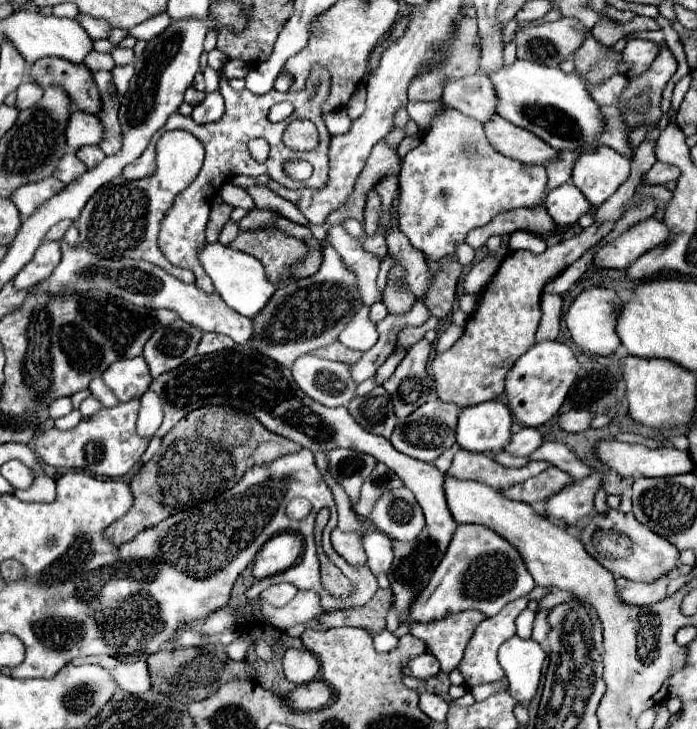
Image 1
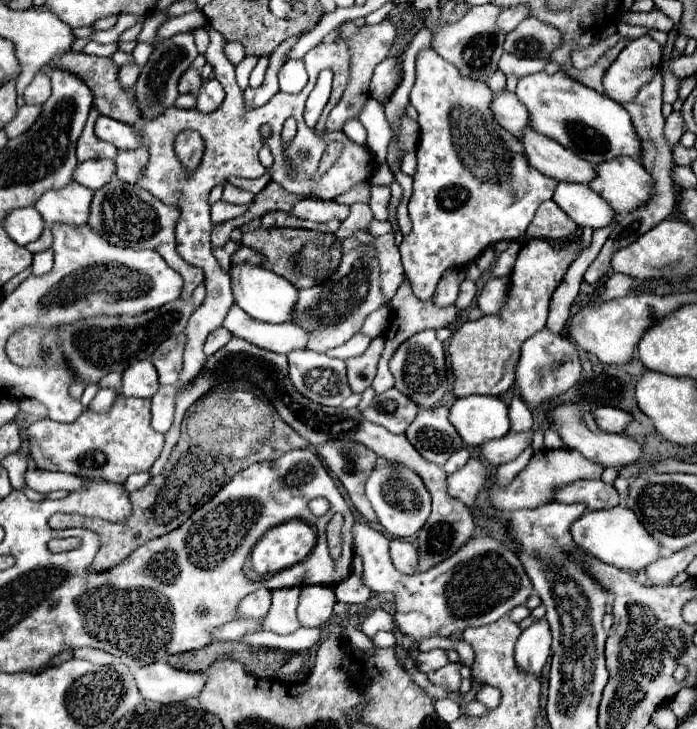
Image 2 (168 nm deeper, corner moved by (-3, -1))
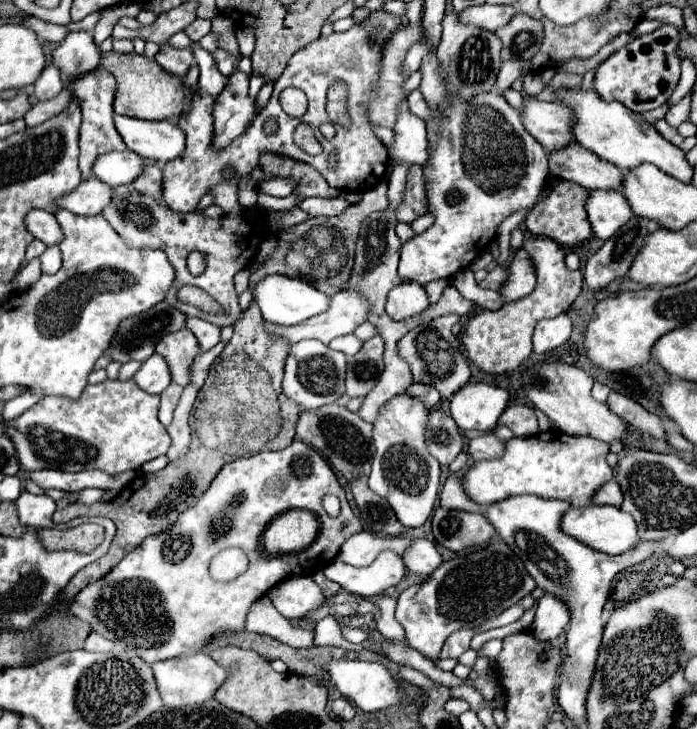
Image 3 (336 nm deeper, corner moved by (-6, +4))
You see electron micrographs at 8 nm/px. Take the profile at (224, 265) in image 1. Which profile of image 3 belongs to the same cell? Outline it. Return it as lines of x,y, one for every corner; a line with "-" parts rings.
267,275
255,285
253,301
259,305
265,321
279,325
299,325
301,321
327,311
331,299
301,279
293,279
287,275

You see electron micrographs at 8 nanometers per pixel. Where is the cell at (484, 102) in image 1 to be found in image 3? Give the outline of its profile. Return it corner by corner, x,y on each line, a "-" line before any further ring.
523,97
523,107
519,113
527,133
533,135
547,153
573,141
571,113
567,107
551,101
539,101
535,97

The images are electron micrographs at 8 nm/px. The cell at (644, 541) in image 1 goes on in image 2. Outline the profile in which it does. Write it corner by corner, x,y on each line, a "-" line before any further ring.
614,506
606,510
586,510
570,526
570,534
584,552
592,554
594,558
610,566
622,566
624,570
640,572
648,564
656,562
656,558
660,556
658,542
644,530
644,526
640,526
636,514
626,506

